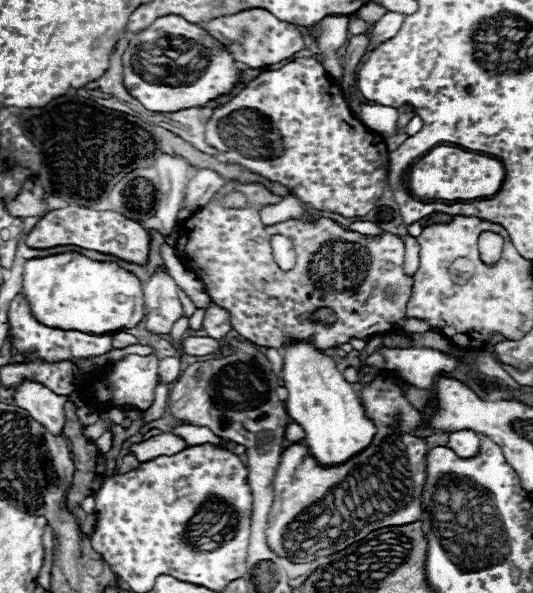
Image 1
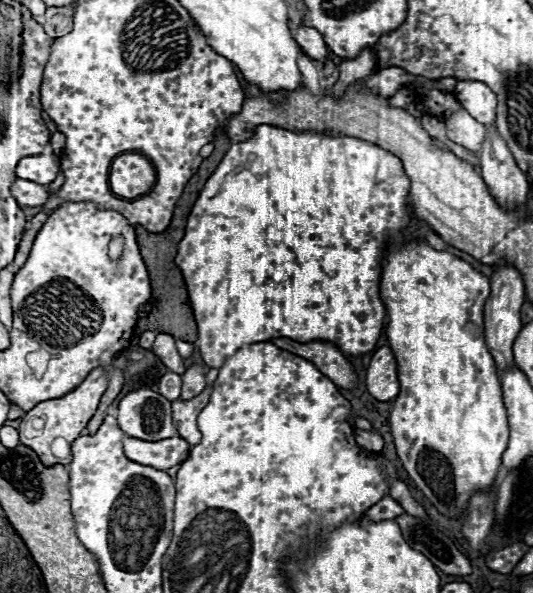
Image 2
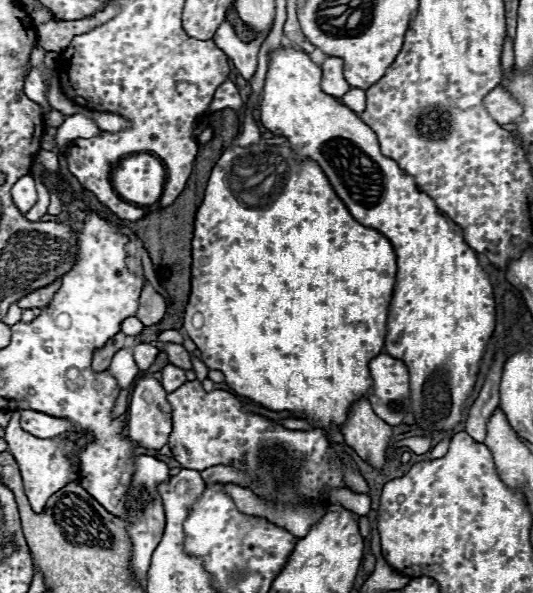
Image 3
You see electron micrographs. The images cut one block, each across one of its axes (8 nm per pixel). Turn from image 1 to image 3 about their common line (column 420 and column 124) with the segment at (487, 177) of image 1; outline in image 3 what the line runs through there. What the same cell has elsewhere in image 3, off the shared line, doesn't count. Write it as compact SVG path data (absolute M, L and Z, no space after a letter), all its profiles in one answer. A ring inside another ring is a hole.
M138 152L122 159L113 168L112 178L115 191L124 200L150 206L162 196L166 168L156 156Z

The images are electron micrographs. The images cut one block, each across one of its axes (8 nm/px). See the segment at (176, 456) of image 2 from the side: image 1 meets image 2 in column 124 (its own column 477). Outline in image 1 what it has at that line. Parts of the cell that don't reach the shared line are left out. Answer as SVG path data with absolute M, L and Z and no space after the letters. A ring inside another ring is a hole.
M452 432L448 440L448 448L454 450L460 458L472 458L480 452L480 440L474 432Z

